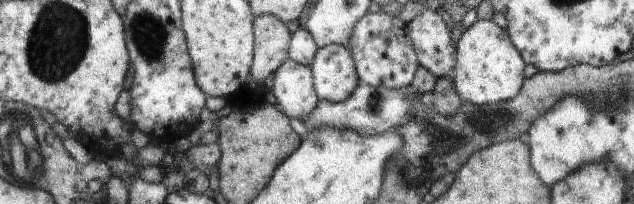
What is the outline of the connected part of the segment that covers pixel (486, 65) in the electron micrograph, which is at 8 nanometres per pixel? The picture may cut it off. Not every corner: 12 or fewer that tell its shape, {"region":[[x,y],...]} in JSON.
{"region":[[477,20],[459,38],[463,103],[515,98],[523,60],[510,33]]}

